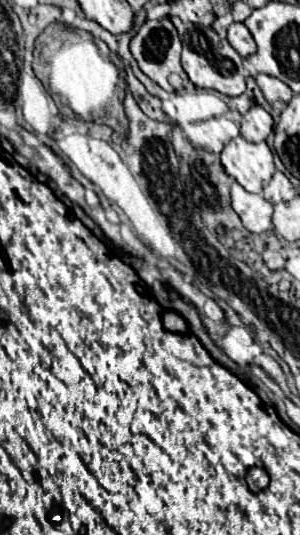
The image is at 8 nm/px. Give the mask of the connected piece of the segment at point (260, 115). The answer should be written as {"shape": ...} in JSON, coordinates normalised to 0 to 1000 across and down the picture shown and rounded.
{"shape":[[[840,198],[807,217],[800,254],[827,265],[880,265],[887,254],[907,247],[907,217],[873,198]]]}

